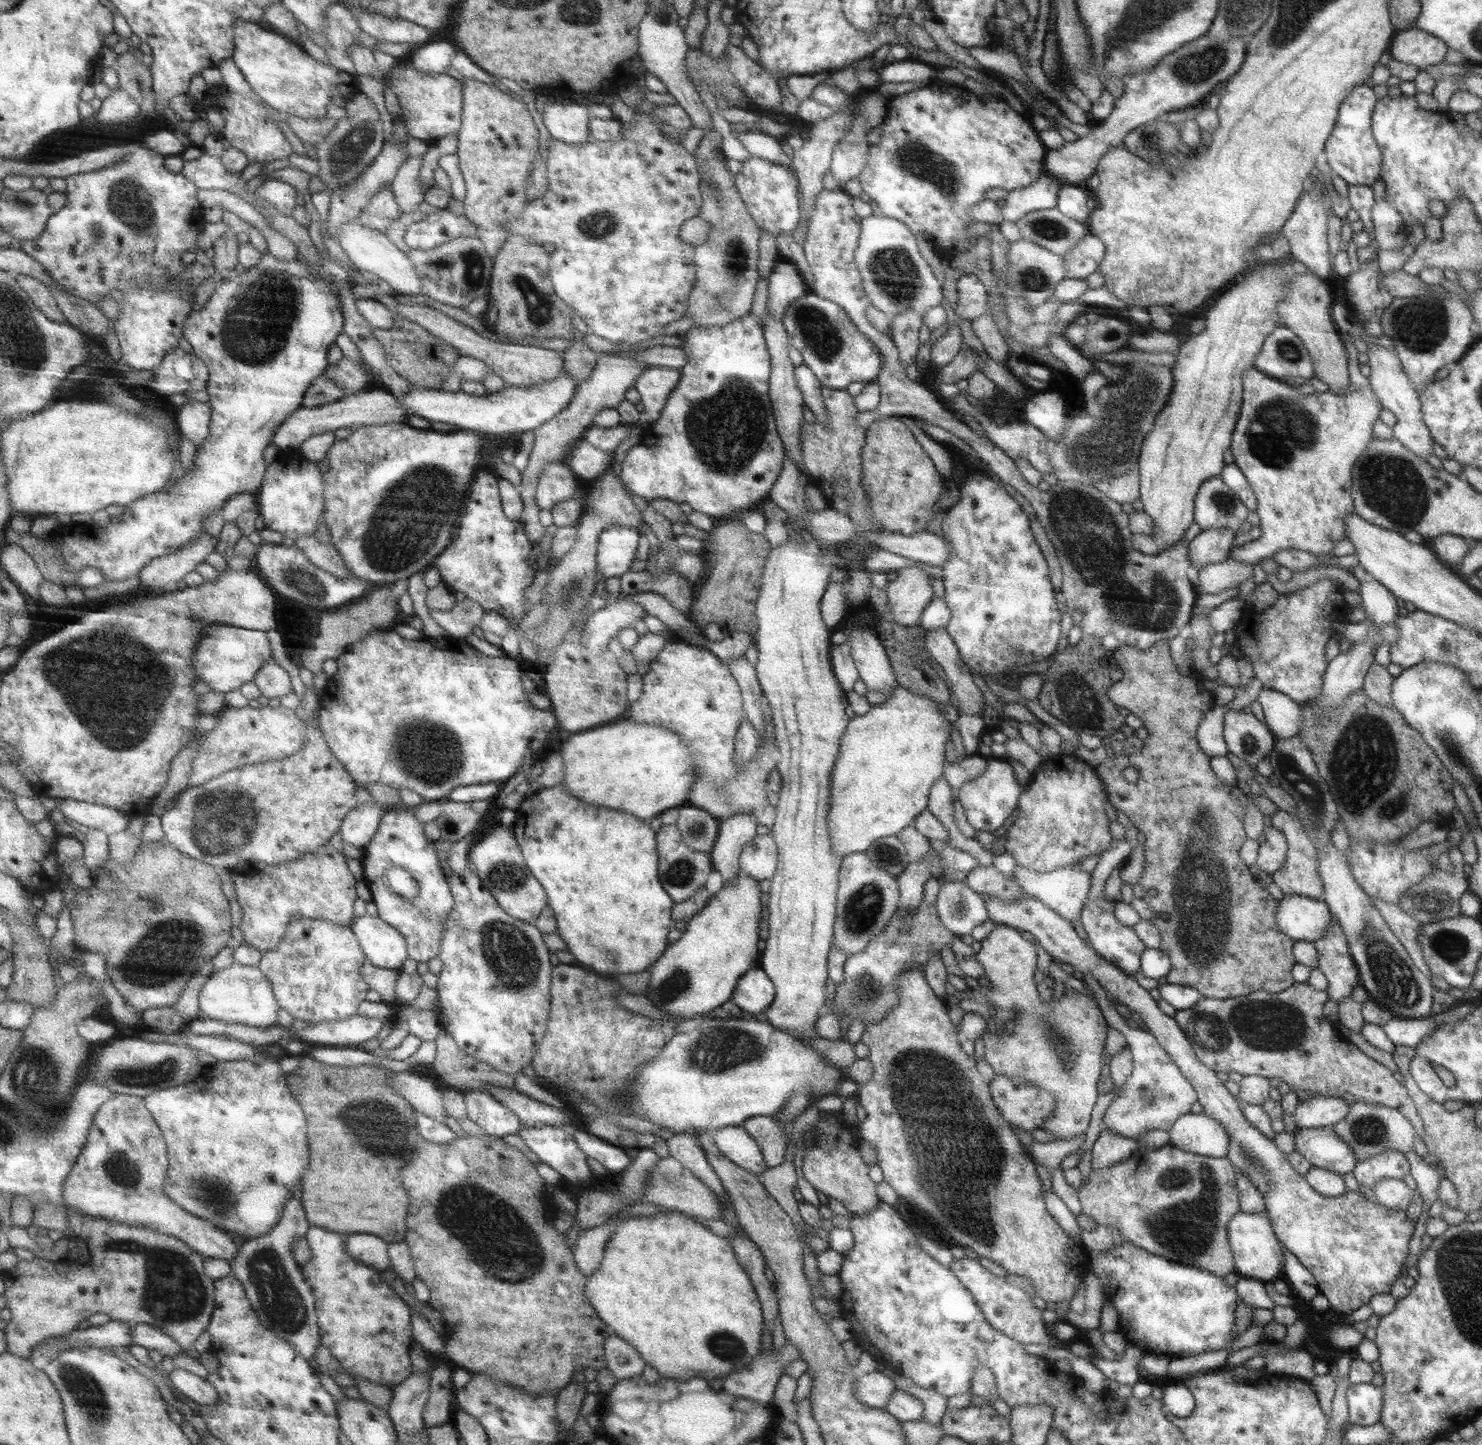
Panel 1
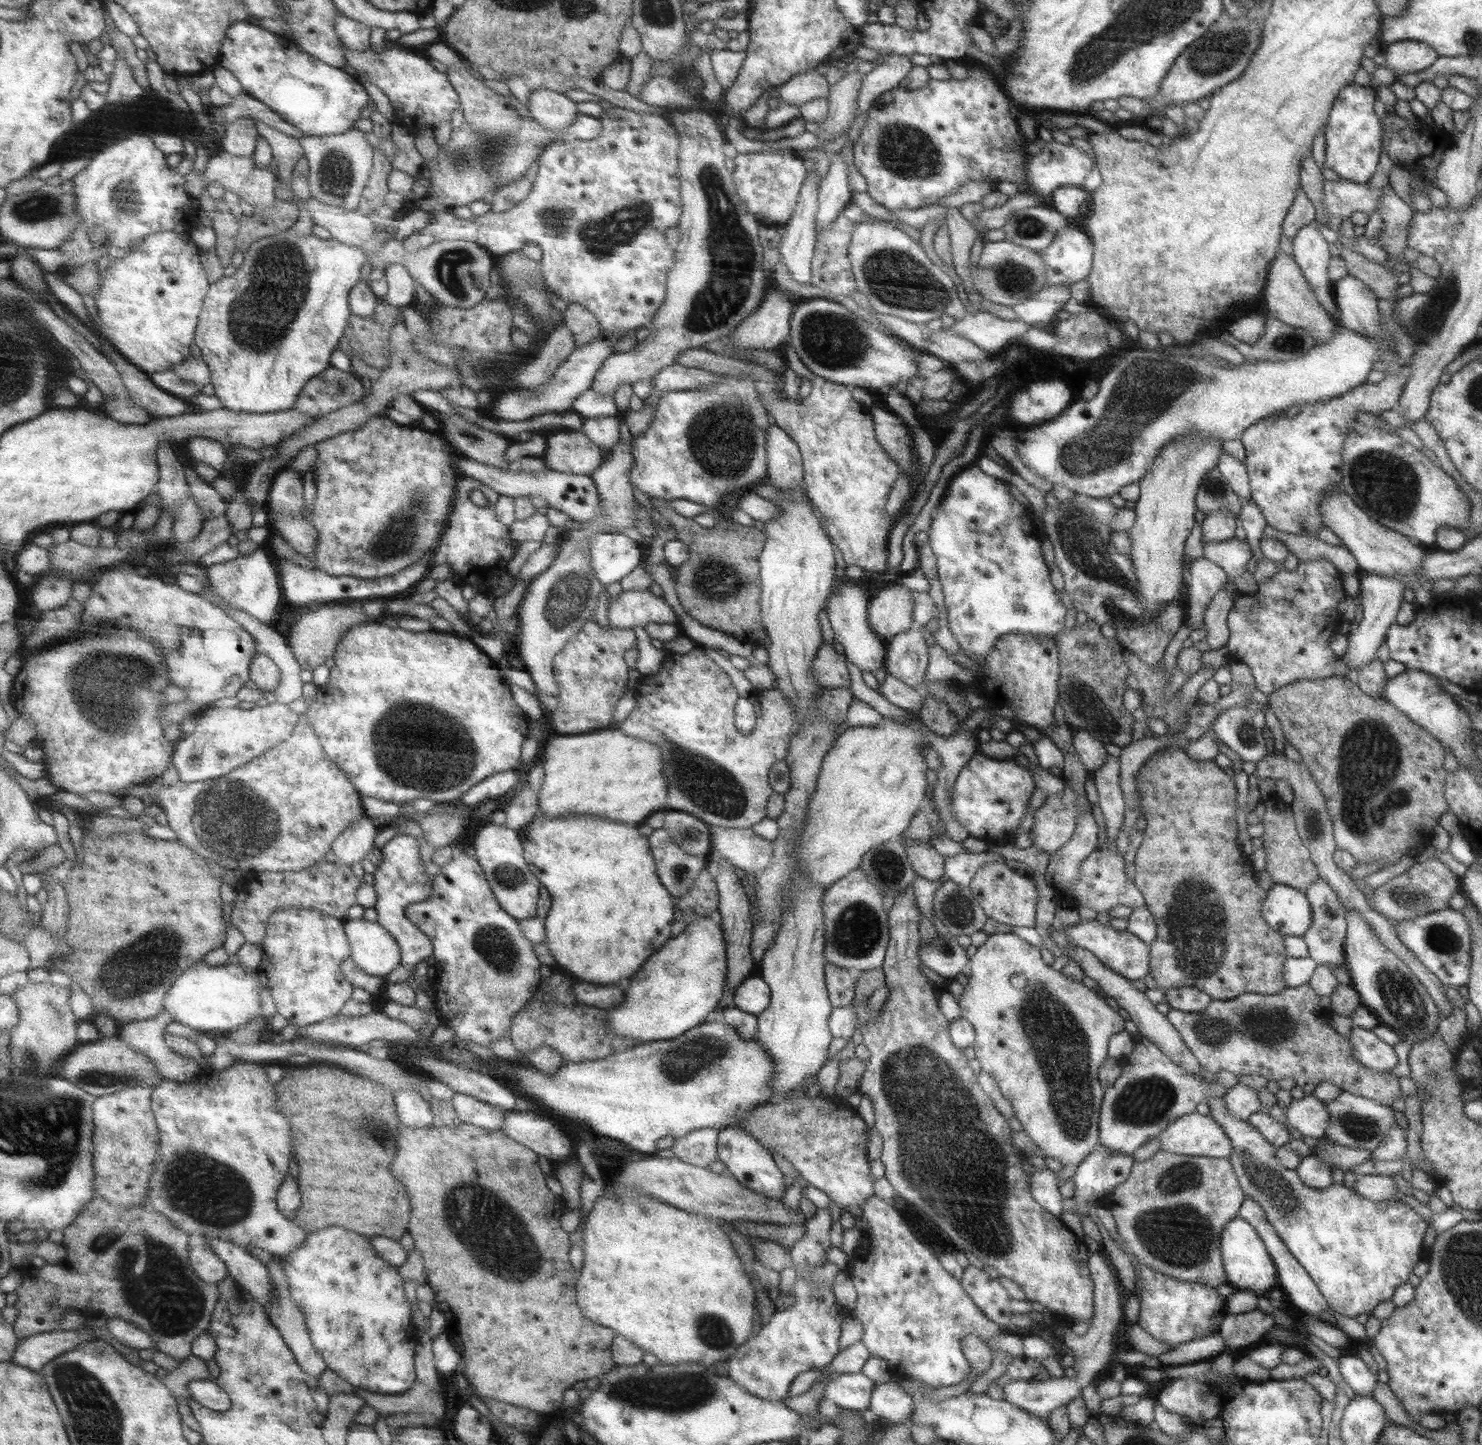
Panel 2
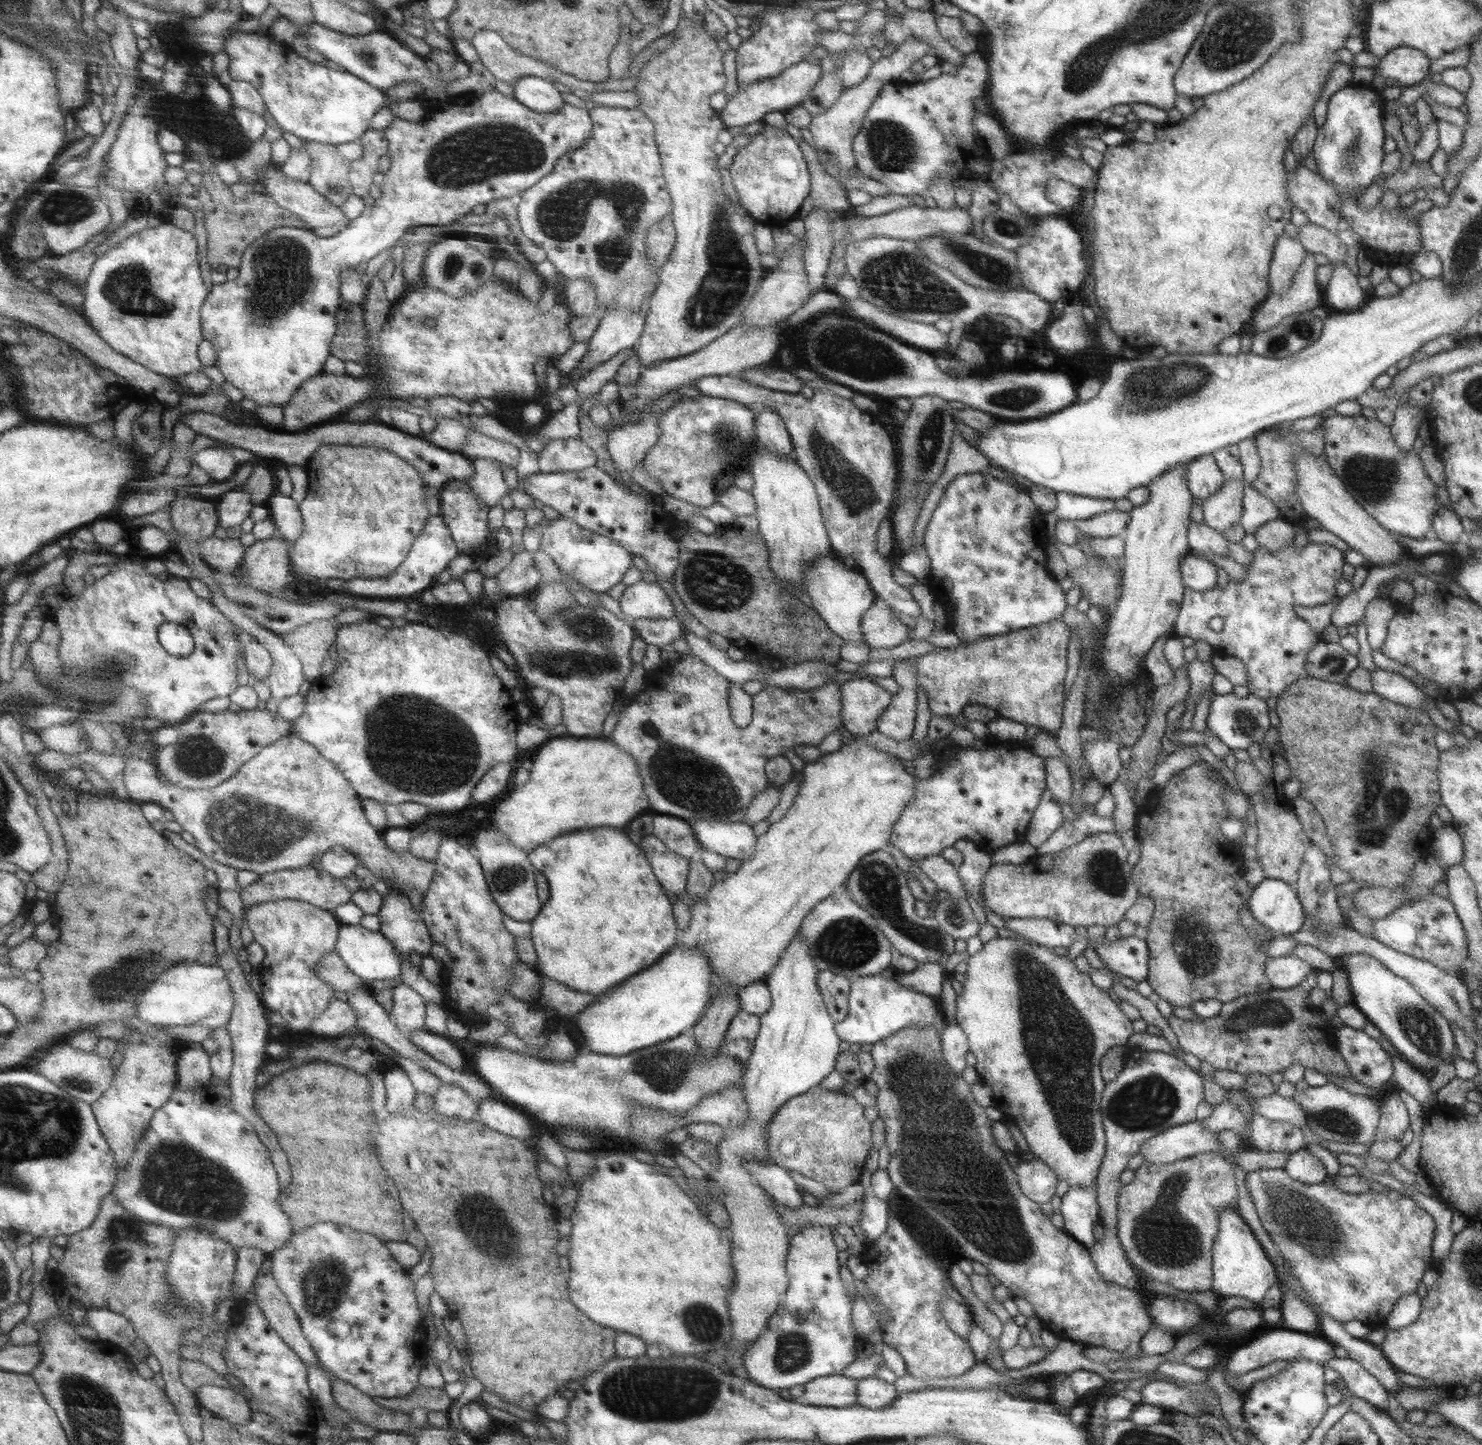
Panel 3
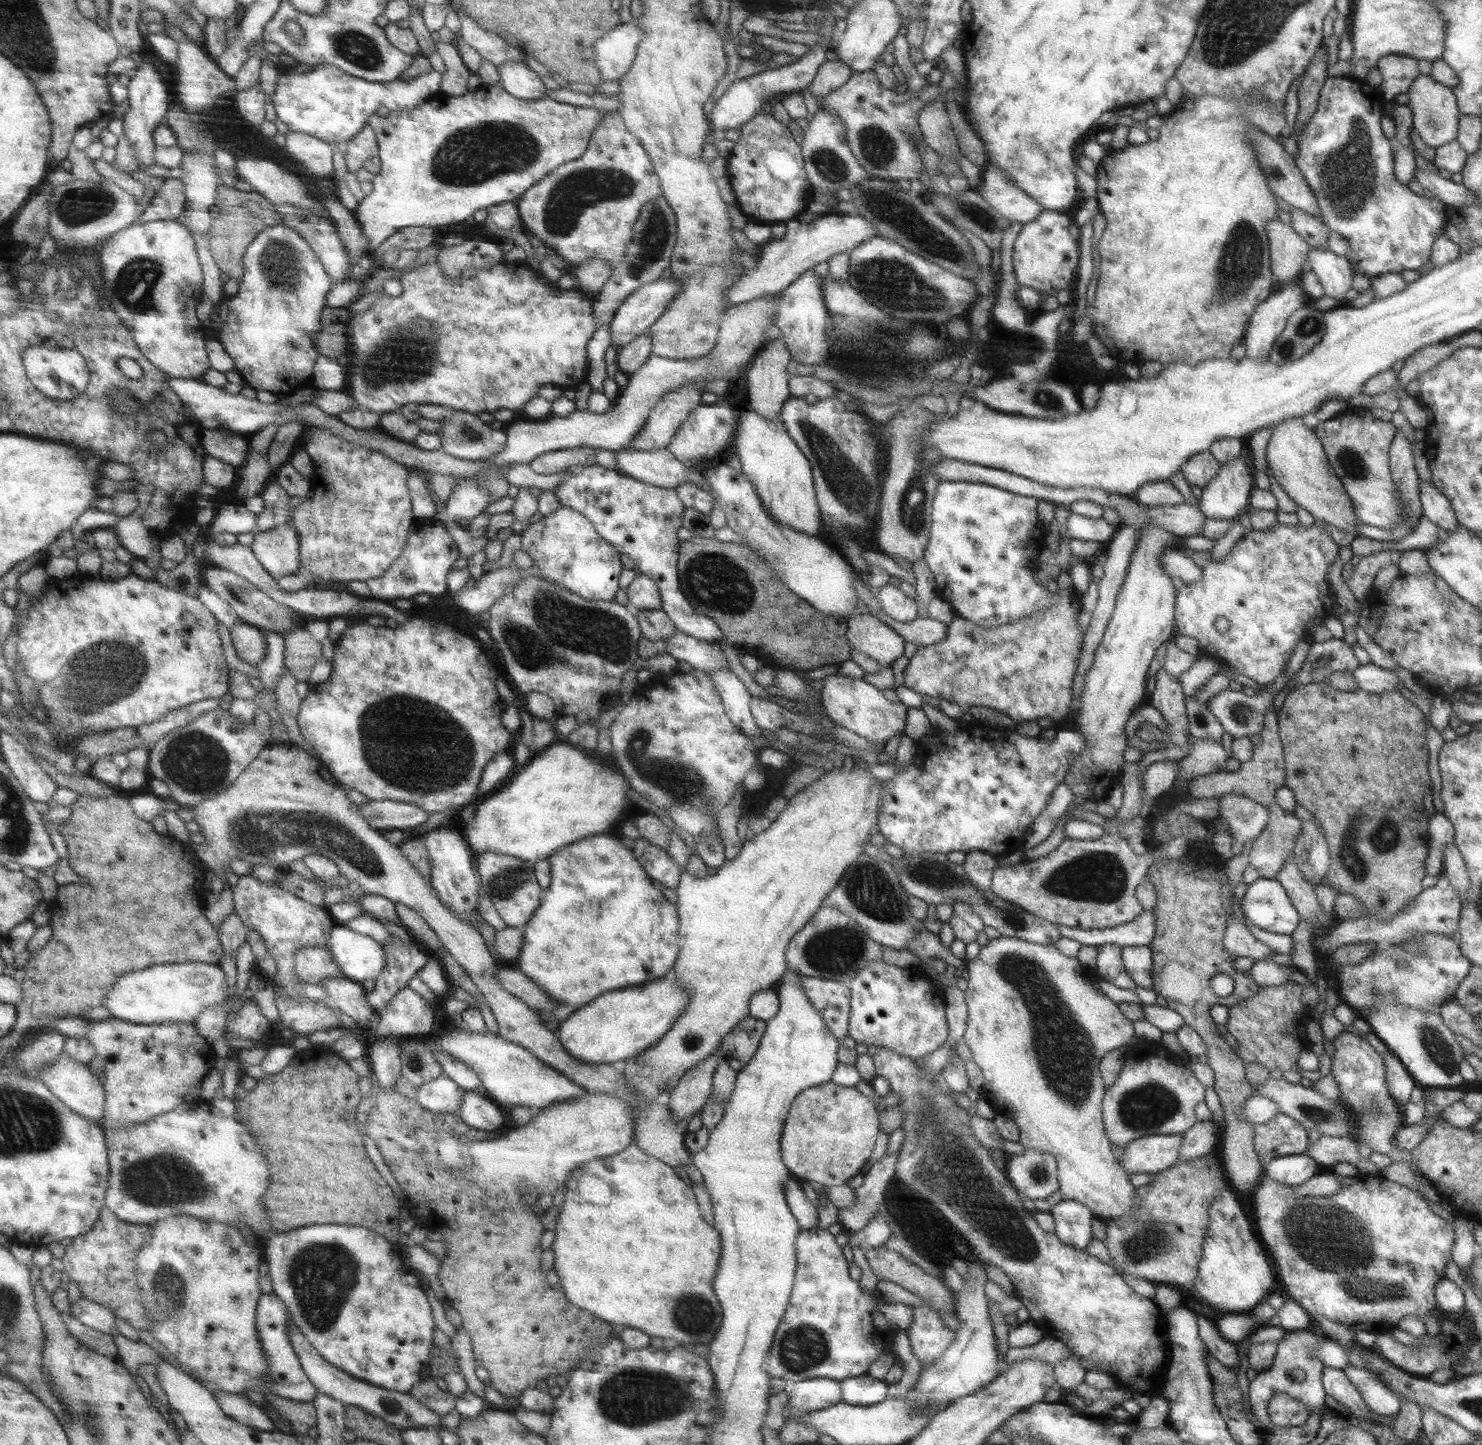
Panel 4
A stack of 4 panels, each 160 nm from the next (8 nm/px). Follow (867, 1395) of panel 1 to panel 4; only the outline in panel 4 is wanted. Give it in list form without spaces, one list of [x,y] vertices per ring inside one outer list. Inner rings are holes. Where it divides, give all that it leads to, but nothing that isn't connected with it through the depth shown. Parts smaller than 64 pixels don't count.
[[[810,1378],[800,1380],[794,1384],[794,1389],[789,1393],[788,1408],[798,1412],[814,1412],[814,1410],[826,1409],[828,1406],[842,1402],[842,1386],[840,1381],[832,1378]]]

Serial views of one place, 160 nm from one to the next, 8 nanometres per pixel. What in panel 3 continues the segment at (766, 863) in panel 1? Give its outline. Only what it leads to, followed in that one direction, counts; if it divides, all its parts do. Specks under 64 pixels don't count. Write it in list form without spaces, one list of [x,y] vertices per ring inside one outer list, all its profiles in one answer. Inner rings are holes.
[[[690,820],[696,838],[706,850],[721,854],[726,859],[748,860],[756,852],[757,836],[745,821]]]

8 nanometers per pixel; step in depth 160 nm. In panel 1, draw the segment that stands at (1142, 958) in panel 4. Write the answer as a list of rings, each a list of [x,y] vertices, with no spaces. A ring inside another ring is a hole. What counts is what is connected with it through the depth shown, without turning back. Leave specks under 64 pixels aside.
[[[1105,897],[1098,898],[1098,900],[1087,898],[1080,920],[1092,947],[1098,954],[1117,966],[1123,973],[1136,974],[1136,972],[1140,972],[1141,956],[1147,947],[1135,934],[1132,927],[1124,926],[1116,920],[1114,903],[1109,902]]]

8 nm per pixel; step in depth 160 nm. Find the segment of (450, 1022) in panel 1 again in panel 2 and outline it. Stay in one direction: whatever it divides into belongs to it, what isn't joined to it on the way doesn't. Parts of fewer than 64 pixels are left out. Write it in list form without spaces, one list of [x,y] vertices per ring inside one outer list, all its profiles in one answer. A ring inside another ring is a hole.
[[[457,847],[454,861],[434,878],[434,897],[422,904],[412,905],[407,914],[435,942],[433,962],[438,971],[434,981],[437,990],[435,1001],[444,1017],[443,1022],[456,1029],[460,1039],[482,1046],[490,1046],[493,1040],[501,1036],[509,1038],[515,1014],[526,1009],[539,989],[542,963],[535,953],[534,943],[522,934],[518,919],[510,916],[495,898],[478,860]]]

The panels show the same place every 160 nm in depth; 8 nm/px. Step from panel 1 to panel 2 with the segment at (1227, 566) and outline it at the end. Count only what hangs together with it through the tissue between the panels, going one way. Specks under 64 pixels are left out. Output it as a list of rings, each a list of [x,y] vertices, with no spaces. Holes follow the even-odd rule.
[[[1198,558],[1190,562],[1190,582],[1185,590],[1188,601],[1187,618],[1196,629],[1204,622],[1207,605],[1216,596],[1228,580],[1226,571],[1207,558]]]

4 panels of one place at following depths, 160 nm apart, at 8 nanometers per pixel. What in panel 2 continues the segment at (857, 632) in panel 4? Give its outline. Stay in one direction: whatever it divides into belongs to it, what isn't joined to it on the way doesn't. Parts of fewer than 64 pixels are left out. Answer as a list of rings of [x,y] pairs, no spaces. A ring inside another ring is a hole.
[[[888,584],[878,595],[869,602],[869,623],[872,630],[888,642],[895,634],[906,632],[914,627],[913,622],[914,599],[913,590],[906,585]]]

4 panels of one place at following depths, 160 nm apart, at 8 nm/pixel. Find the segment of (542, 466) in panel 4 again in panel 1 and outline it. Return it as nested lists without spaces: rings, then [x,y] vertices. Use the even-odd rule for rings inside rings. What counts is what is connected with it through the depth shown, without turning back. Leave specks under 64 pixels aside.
[[[581,438],[570,449],[564,464],[580,478],[592,480],[592,478],[599,478],[612,468],[614,462],[615,454],[606,454],[606,452],[592,447],[584,438]]]

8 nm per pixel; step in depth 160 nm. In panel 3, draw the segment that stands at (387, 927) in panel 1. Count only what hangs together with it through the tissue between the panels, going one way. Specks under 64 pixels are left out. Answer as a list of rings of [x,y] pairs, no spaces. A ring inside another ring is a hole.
[[[344,925],[340,930],[340,942],[337,951],[344,957],[351,969],[368,982],[388,979],[403,980],[401,956],[395,943],[388,939],[383,932],[372,932],[362,925]]]

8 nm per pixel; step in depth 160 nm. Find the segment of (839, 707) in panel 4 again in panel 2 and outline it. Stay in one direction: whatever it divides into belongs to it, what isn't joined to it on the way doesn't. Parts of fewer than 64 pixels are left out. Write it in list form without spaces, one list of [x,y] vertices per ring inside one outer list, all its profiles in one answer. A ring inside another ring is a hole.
[[[888,675],[883,682],[880,682],[878,692],[894,704],[910,712],[916,712],[924,706],[924,698],[915,688],[909,687],[898,678]]]

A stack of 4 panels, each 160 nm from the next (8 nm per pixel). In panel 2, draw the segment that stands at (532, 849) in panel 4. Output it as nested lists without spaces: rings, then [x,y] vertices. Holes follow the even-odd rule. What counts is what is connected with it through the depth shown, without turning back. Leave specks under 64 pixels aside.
[[[612,726],[608,730],[600,730],[600,732],[592,732],[592,734],[572,734],[572,736],[556,736],[544,746],[544,761],[540,763],[545,768],[545,777],[540,789],[540,795],[538,798],[538,811],[536,815],[540,815],[543,819],[551,819],[559,816],[566,815],[596,815],[597,817],[604,817],[612,819],[613,821],[622,821],[628,823],[629,825],[640,825],[645,822],[645,820],[652,815],[656,810],[666,808],[667,798],[668,798],[668,781],[664,776],[662,770],[662,754],[660,754],[658,746],[652,744],[651,742],[637,739],[634,737],[629,737],[627,734],[622,733],[620,728]]]

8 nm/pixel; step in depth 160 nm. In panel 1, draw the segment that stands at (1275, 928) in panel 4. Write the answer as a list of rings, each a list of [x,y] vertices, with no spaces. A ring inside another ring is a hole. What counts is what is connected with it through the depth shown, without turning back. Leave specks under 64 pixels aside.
[[[1288,895],[1278,902],[1276,924],[1281,932],[1296,941],[1314,943],[1330,929],[1333,914],[1322,899]]]

